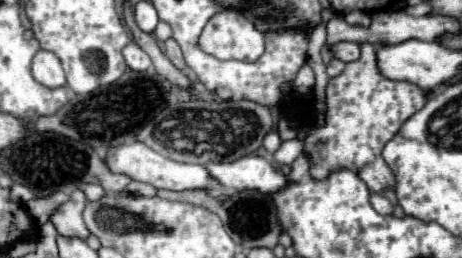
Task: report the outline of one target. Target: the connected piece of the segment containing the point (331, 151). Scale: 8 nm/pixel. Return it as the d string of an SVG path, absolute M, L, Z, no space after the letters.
M366 43L362 45L362 57L354 63L348 63L344 73L330 79L326 87L326 127L312 129L304 121L304 109L306 105L292 105L290 109L284 109L282 105L282 117L278 123L280 137L292 139L296 133L306 131L306 155L312 161L310 175L314 179L326 179L330 171L352 169L356 167L358 177L368 185L372 193L382 193L386 187L394 185L394 177L386 161L382 159L384 145L398 133L404 121L408 121L416 111L420 111L426 103L426 95L420 87L410 85L408 81L390 81L388 77L382 77L378 69L376 51L378 47L384 47L382 43Z

